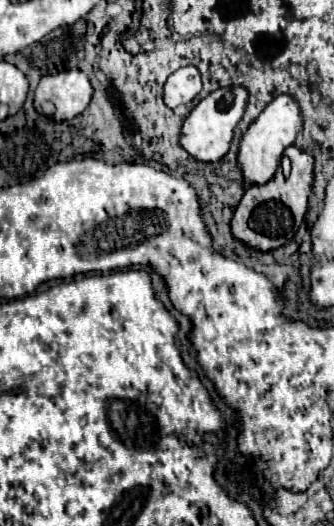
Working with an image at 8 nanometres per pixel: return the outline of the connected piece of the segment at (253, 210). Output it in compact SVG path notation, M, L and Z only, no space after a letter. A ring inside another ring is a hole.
M291 146L291 158L295 164L295 170L293 170L295 178L287 180L279 168L267 184L253 184L245 190L239 202L239 208L235 210L233 222L231 222L231 230L237 240L243 240L245 244L257 250L263 250L263 252L275 250L283 246L287 240L291 240L291 236L295 234L293 228L299 228L299 222L303 222L303 216L309 206L311 190L313 190L315 158L295 146ZM249 222L253 226L249 226Z

